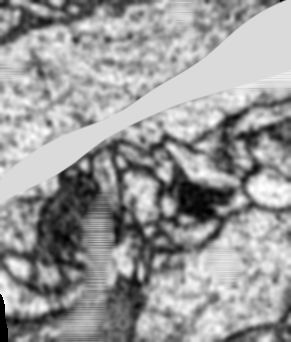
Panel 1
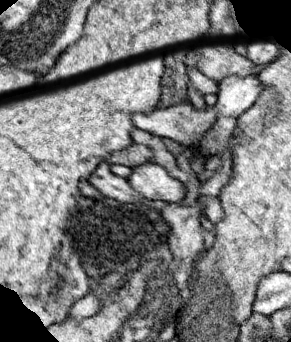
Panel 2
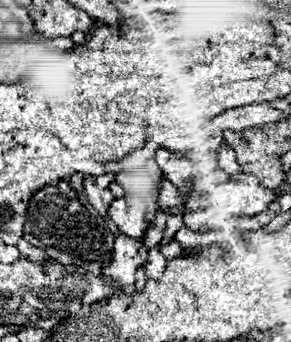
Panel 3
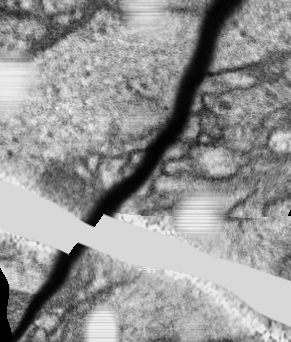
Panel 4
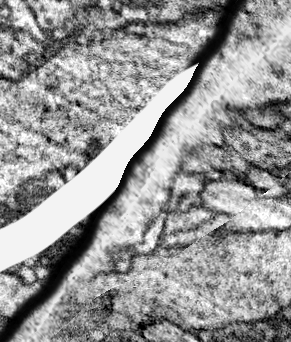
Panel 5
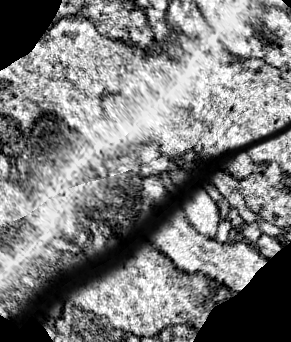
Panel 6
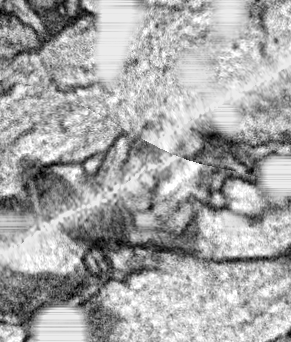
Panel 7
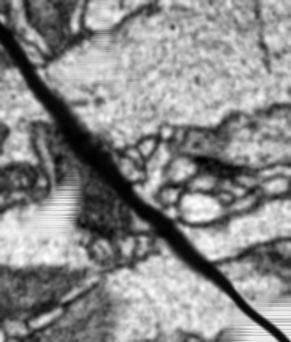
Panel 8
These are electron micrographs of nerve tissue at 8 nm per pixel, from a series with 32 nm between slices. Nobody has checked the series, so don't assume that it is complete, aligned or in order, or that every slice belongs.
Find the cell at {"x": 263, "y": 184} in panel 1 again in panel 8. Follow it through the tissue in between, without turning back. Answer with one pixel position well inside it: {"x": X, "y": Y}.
{"x": 199, "y": 209}

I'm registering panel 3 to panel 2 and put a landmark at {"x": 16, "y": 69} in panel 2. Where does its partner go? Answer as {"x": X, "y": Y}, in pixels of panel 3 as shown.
{"x": 113, "y": 4}

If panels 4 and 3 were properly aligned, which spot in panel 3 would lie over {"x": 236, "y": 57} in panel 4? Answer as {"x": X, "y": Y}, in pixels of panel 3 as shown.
{"x": 265, "y": 89}

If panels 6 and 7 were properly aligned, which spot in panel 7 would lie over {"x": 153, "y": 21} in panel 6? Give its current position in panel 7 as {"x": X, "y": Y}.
{"x": 25, "y": 19}

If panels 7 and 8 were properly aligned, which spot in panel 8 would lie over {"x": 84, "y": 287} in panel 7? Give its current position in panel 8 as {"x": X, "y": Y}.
{"x": 86, "y": 276}

